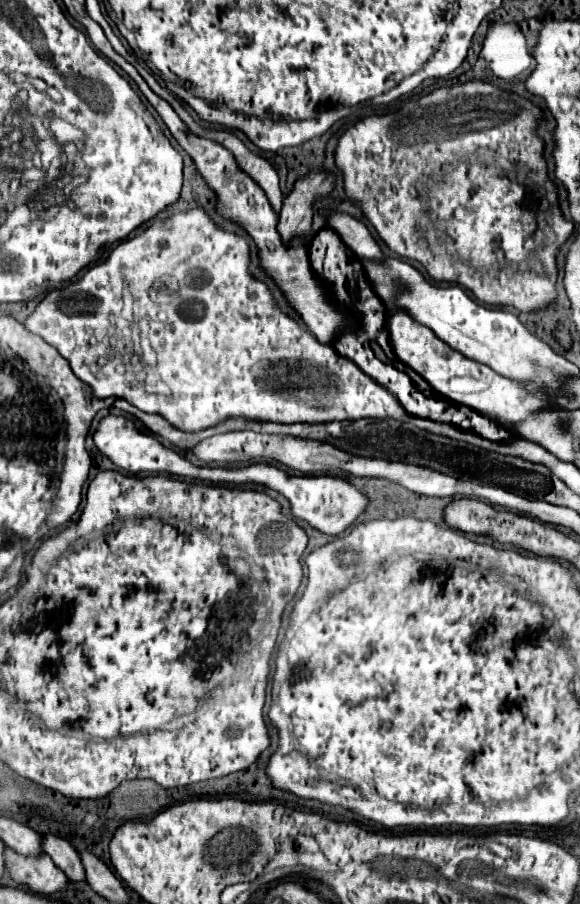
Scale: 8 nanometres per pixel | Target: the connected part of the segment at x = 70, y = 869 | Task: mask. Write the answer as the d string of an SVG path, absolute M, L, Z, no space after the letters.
M44 834L40 840L42 850L52 858L52 862L70 878L70 880L82 880L84 882L84 868L80 864L78 852L60 836Z

